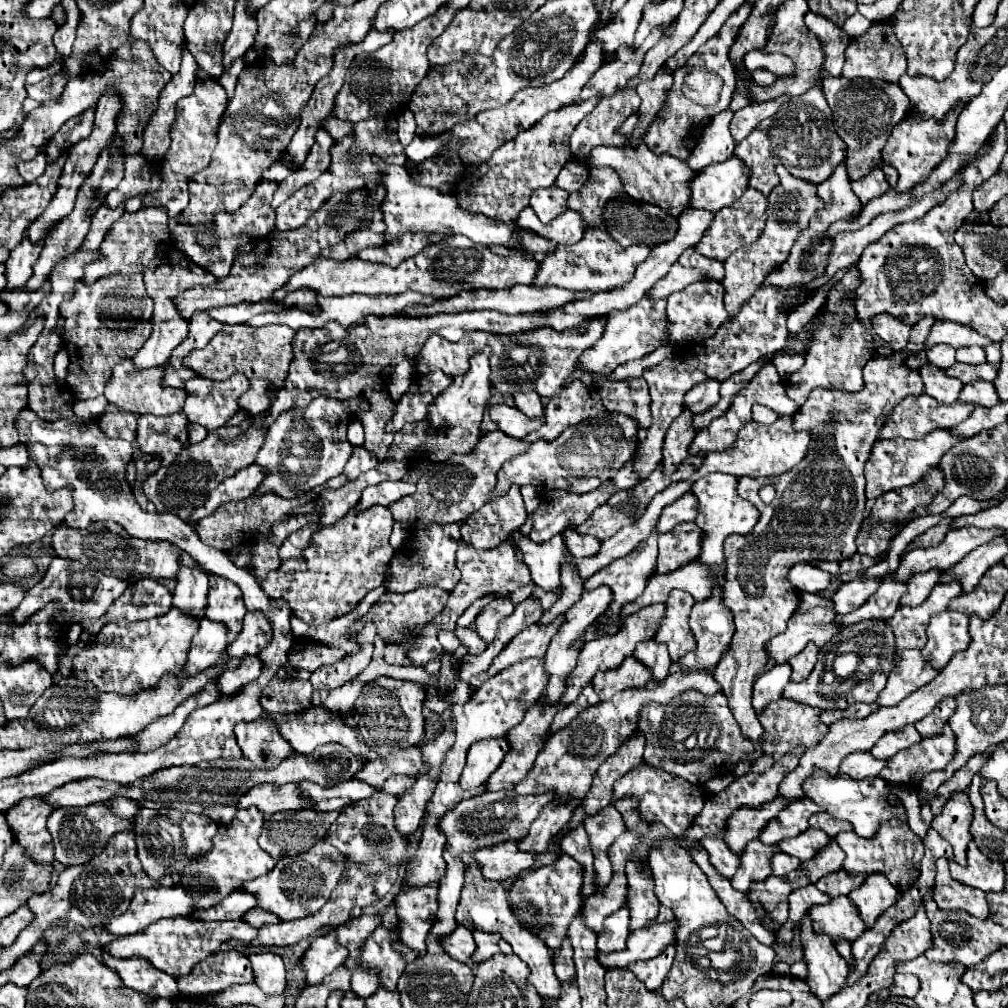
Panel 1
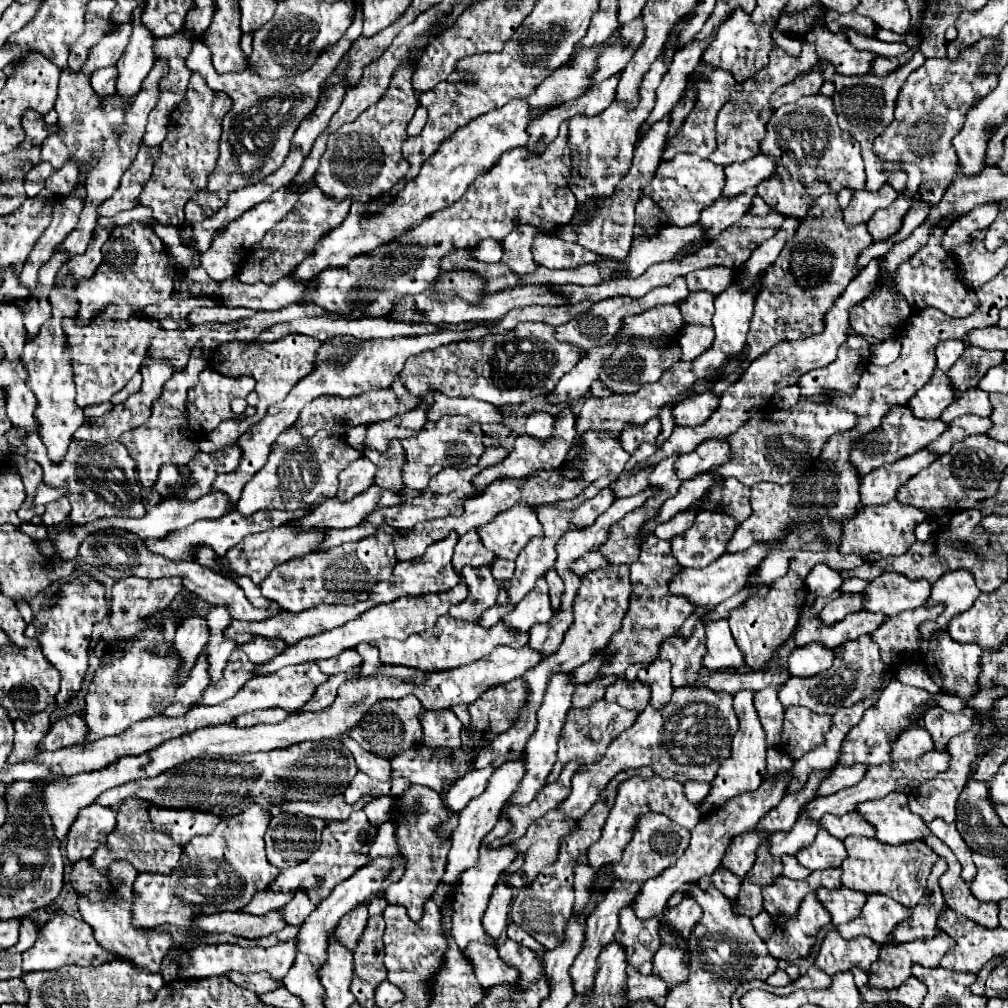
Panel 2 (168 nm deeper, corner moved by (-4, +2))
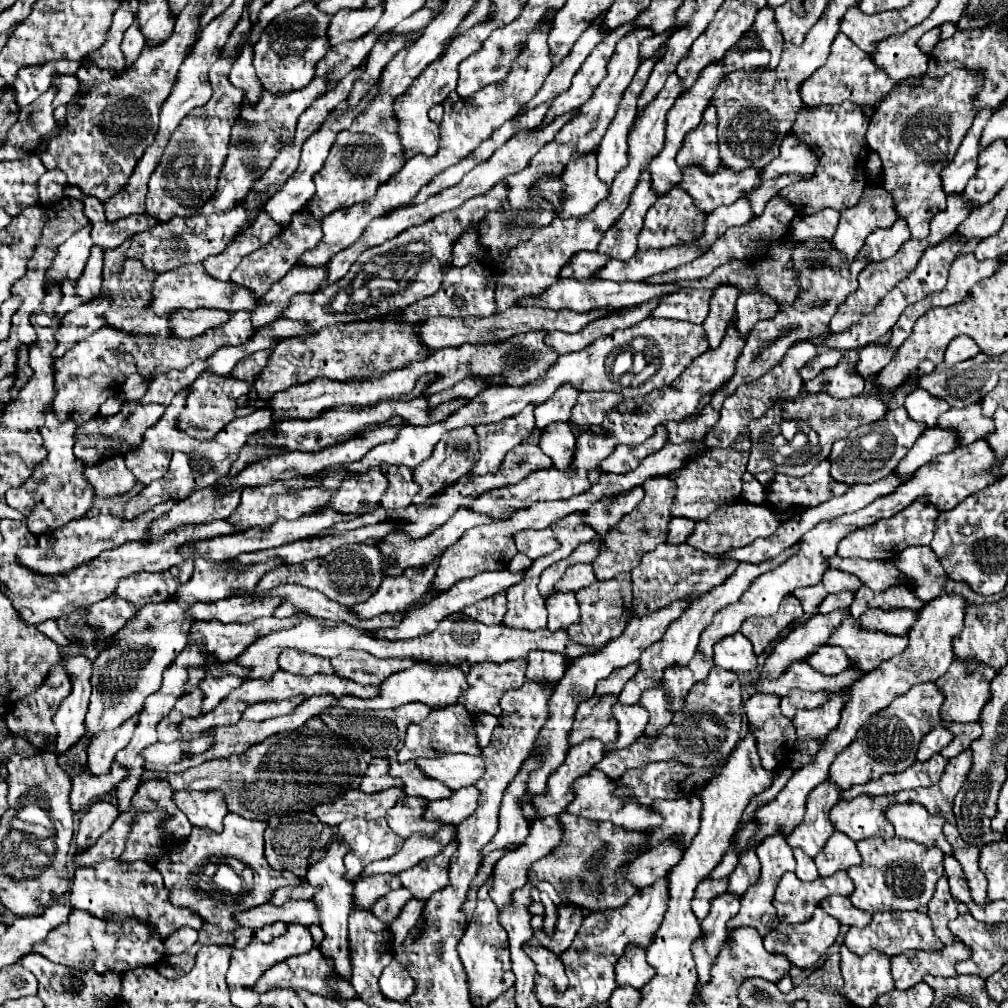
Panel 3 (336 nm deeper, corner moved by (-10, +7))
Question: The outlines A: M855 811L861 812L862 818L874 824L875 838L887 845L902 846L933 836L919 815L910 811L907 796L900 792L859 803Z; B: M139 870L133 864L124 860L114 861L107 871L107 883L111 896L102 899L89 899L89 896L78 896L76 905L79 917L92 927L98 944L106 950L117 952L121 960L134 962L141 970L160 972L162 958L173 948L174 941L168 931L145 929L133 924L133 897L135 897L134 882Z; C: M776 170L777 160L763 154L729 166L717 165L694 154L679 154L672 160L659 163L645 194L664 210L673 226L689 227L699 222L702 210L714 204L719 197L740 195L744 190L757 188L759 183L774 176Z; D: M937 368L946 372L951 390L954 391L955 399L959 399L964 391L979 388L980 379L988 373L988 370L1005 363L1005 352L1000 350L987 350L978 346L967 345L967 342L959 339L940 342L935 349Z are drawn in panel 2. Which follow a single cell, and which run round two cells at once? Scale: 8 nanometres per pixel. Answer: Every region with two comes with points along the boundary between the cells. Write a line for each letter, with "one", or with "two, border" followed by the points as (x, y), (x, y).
A: one
B: one
C: two, border (725, 166), (724, 181), (722, 195)
D: two, border (967, 345), (957, 359), (946, 372)

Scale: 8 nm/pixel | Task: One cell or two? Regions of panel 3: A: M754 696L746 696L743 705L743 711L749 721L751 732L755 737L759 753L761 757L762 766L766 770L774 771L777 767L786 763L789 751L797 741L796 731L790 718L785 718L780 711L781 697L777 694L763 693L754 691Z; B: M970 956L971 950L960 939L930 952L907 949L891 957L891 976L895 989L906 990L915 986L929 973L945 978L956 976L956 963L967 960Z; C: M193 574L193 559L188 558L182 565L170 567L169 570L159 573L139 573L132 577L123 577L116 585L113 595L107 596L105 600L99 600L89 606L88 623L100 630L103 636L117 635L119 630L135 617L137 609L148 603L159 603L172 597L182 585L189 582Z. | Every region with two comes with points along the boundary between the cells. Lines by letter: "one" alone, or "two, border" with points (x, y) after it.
A: one
B: one
C: two, border (113, 595), (130, 601), (137, 608)

